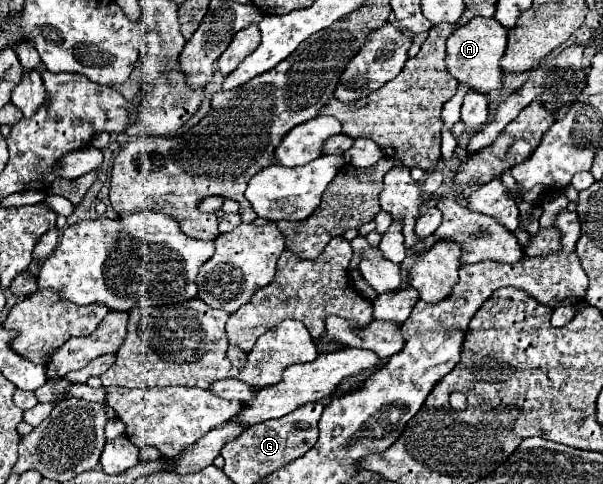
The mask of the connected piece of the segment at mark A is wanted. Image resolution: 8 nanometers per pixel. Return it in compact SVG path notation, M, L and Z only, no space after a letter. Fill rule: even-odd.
M477 17L471 19L467 25L459 25L455 33L447 39L447 71L459 81L467 83L477 93L491 93L503 87L503 69L501 69L501 55L507 47L507 29L497 23L495 19Z

